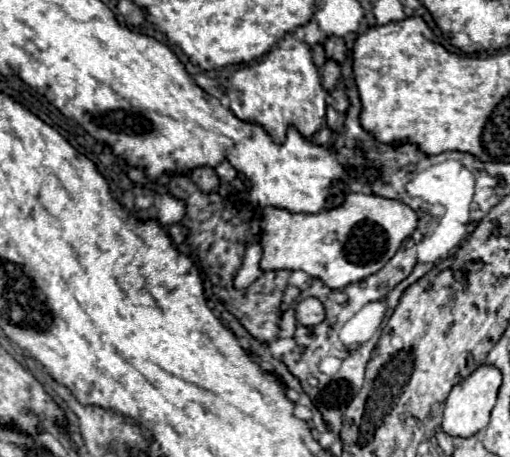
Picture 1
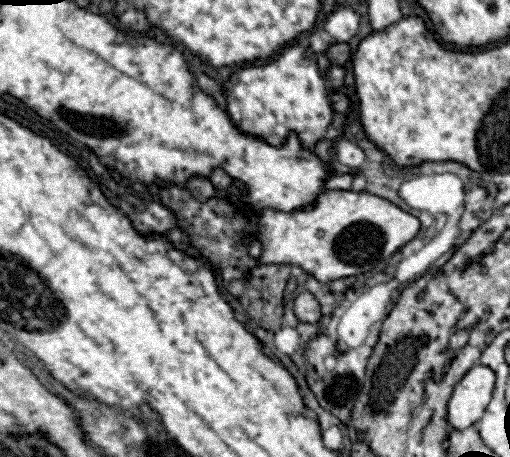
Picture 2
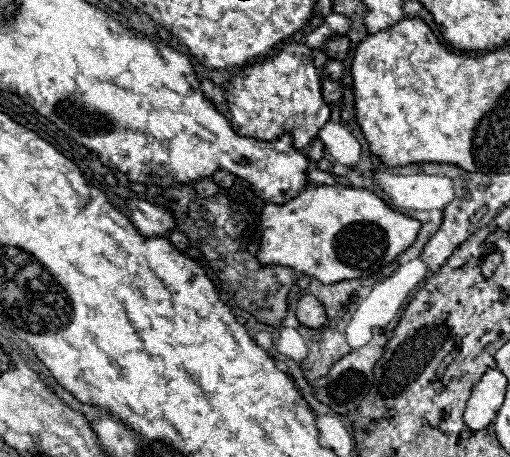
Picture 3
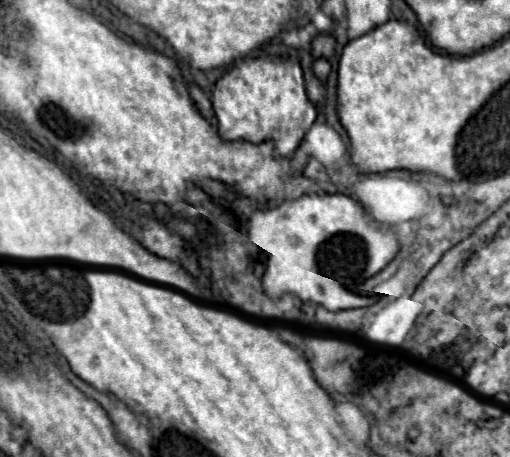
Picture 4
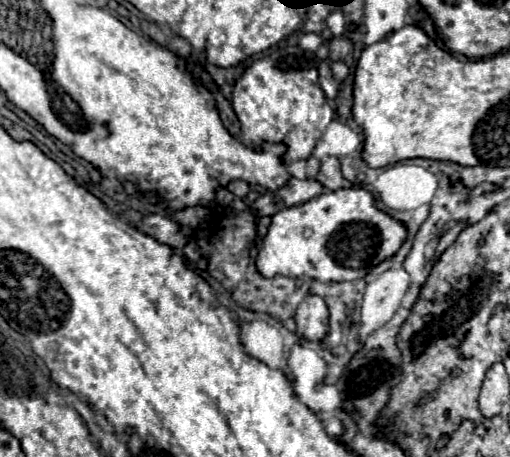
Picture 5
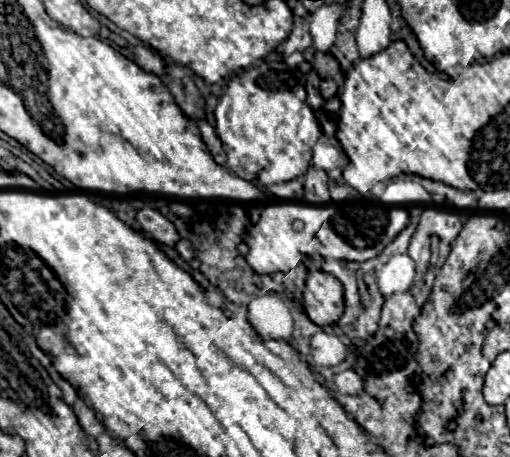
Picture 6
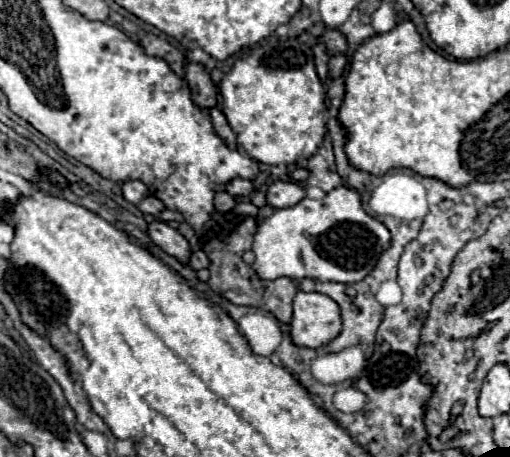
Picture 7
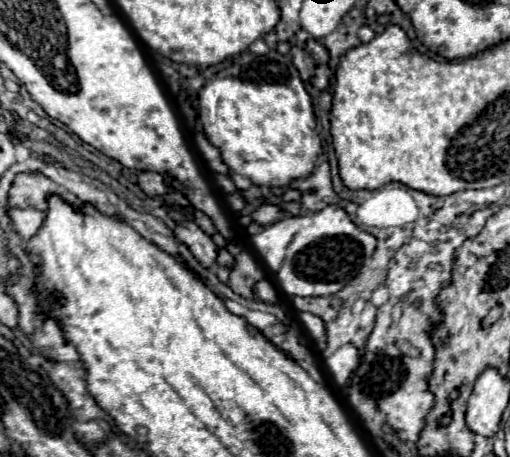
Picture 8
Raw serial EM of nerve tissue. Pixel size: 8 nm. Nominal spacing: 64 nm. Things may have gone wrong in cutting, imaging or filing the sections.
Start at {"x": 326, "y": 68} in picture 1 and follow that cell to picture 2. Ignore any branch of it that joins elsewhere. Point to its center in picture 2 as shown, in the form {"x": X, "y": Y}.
{"x": 336, "y": 76}

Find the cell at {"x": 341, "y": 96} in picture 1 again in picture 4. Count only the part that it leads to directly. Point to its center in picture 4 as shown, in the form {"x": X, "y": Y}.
{"x": 316, "y": 88}

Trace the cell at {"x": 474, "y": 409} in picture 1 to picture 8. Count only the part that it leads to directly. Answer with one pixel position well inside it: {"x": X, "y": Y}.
{"x": 485, "y": 408}

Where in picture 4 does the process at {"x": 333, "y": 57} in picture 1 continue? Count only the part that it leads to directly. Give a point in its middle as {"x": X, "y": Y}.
{"x": 323, "y": 47}

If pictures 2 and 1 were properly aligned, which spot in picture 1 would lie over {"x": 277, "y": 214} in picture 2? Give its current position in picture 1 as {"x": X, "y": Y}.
{"x": 278, "y": 217}

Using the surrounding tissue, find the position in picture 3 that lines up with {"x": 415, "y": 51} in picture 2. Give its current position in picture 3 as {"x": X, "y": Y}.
{"x": 418, "y": 51}

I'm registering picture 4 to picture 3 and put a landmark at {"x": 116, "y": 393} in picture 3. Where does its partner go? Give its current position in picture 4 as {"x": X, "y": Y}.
{"x": 132, "y": 381}

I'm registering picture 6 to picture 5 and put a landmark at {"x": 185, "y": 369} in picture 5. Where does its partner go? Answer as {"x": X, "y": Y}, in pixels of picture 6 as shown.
{"x": 182, "y": 365}

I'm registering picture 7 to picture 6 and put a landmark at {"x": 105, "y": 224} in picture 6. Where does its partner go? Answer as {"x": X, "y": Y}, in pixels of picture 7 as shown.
{"x": 110, "y": 232}

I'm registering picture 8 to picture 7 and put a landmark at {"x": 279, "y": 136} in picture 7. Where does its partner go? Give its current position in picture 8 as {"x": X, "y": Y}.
{"x": 269, "y": 152}

